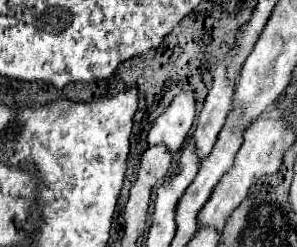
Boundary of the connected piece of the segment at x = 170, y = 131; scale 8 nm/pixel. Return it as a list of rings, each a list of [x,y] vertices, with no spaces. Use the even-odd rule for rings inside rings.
[[[182,91],[174,97],[170,107],[154,121],[148,133],[148,145],[164,143],[170,151],[178,151],[190,133],[196,117],[194,91]]]

